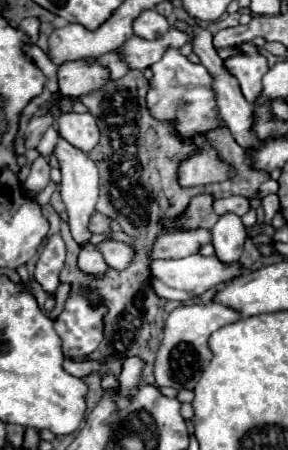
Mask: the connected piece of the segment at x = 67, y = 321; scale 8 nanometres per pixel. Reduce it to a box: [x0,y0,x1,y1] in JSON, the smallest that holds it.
[55,293,105,359]

